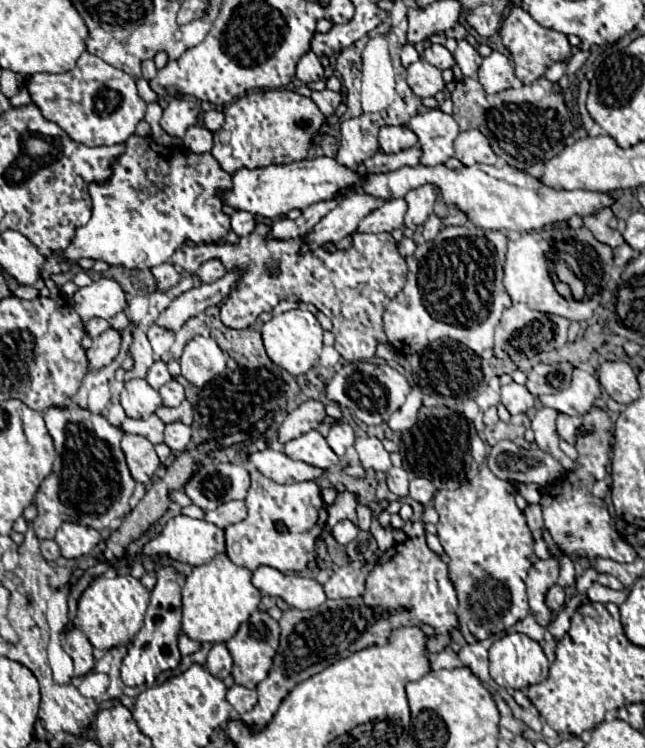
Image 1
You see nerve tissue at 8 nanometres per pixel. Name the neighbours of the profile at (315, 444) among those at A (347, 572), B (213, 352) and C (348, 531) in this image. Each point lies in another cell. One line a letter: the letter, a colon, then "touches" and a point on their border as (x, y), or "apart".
A: apart
B: apart
C: apart

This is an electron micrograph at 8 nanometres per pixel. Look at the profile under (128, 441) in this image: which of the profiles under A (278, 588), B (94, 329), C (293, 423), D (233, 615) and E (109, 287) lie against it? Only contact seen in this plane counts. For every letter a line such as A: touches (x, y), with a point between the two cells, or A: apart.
A: apart
B: apart
C: apart
D: apart
E: apart

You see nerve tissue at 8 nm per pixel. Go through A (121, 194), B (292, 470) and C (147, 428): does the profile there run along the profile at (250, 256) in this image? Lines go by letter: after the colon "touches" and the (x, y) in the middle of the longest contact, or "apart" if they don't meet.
A: touches (210, 243)
B: apart
C: apart

